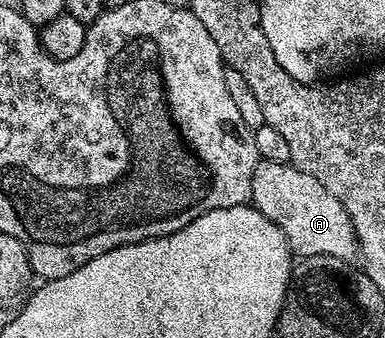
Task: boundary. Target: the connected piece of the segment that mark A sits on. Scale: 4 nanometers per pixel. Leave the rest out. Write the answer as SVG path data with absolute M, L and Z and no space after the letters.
M259 160L252 175L252 204L280 227L286 242L299 258L332 255L341 261L353 262L359 256L358 240L340 199L336 199L324 183L312 179L312 175L300 171L292 163Z

